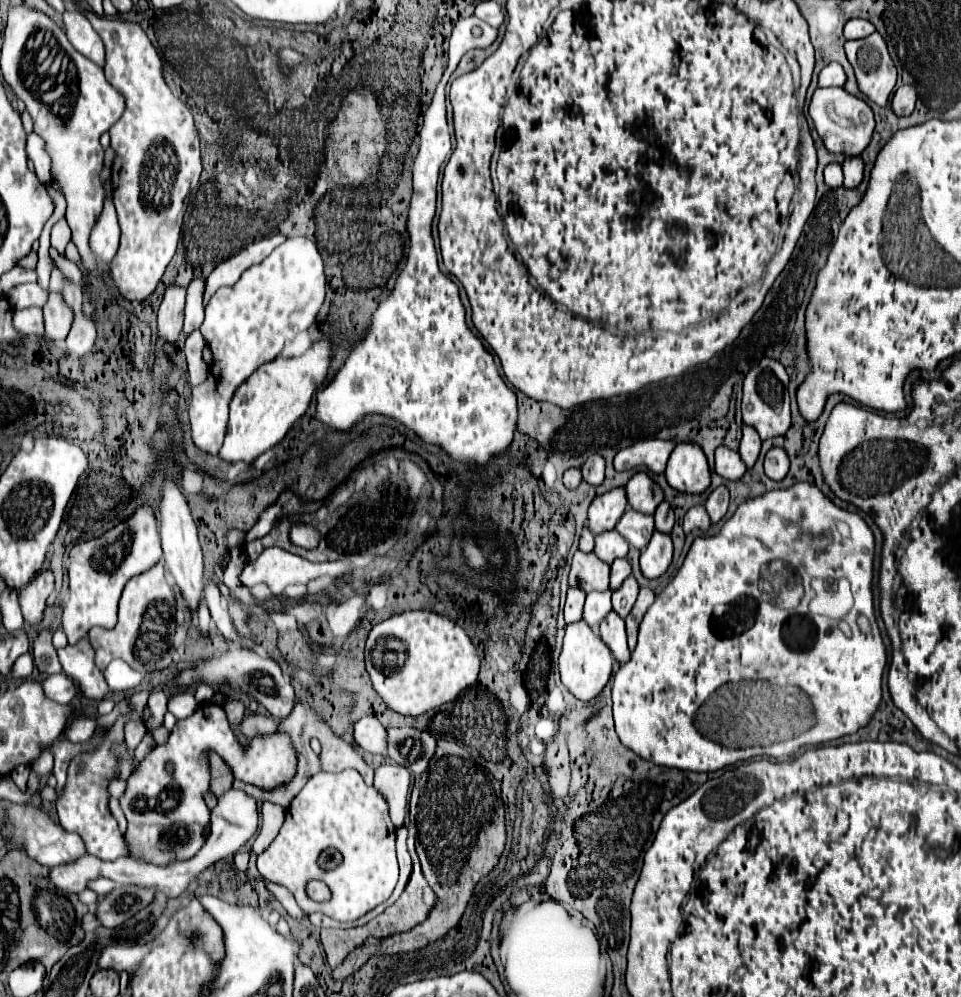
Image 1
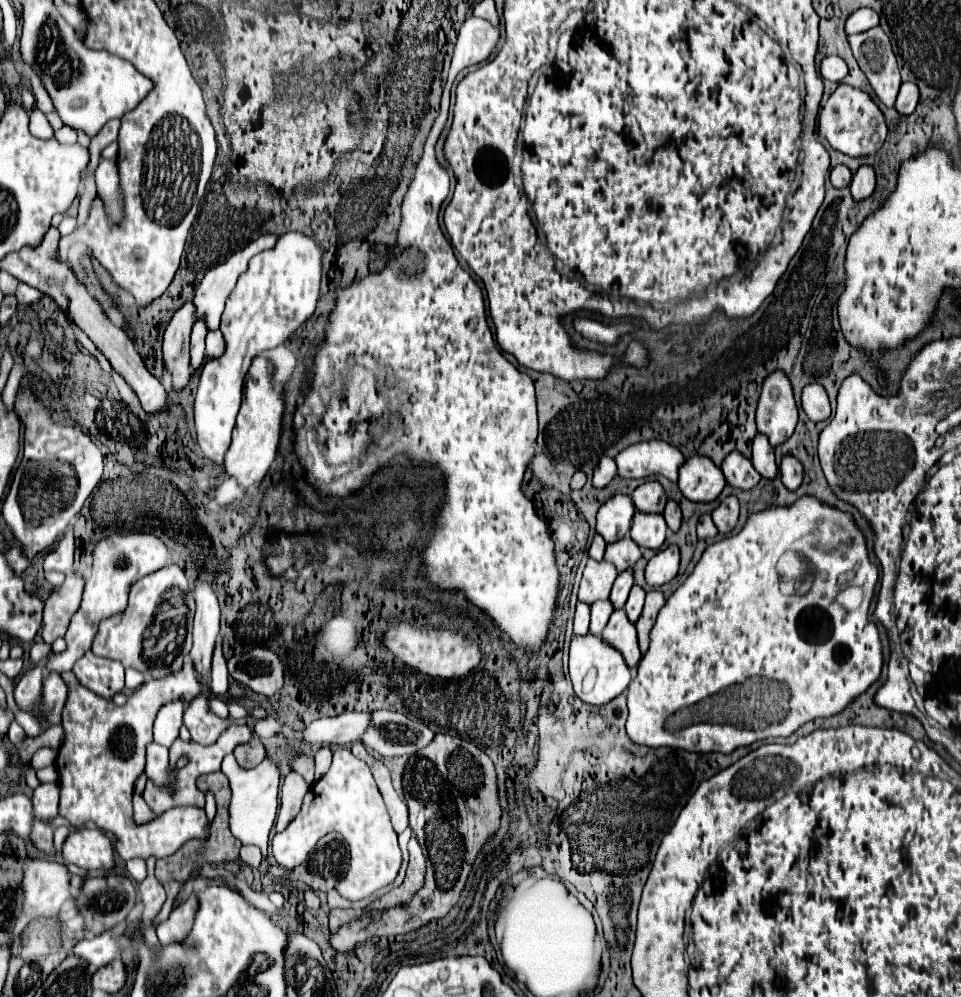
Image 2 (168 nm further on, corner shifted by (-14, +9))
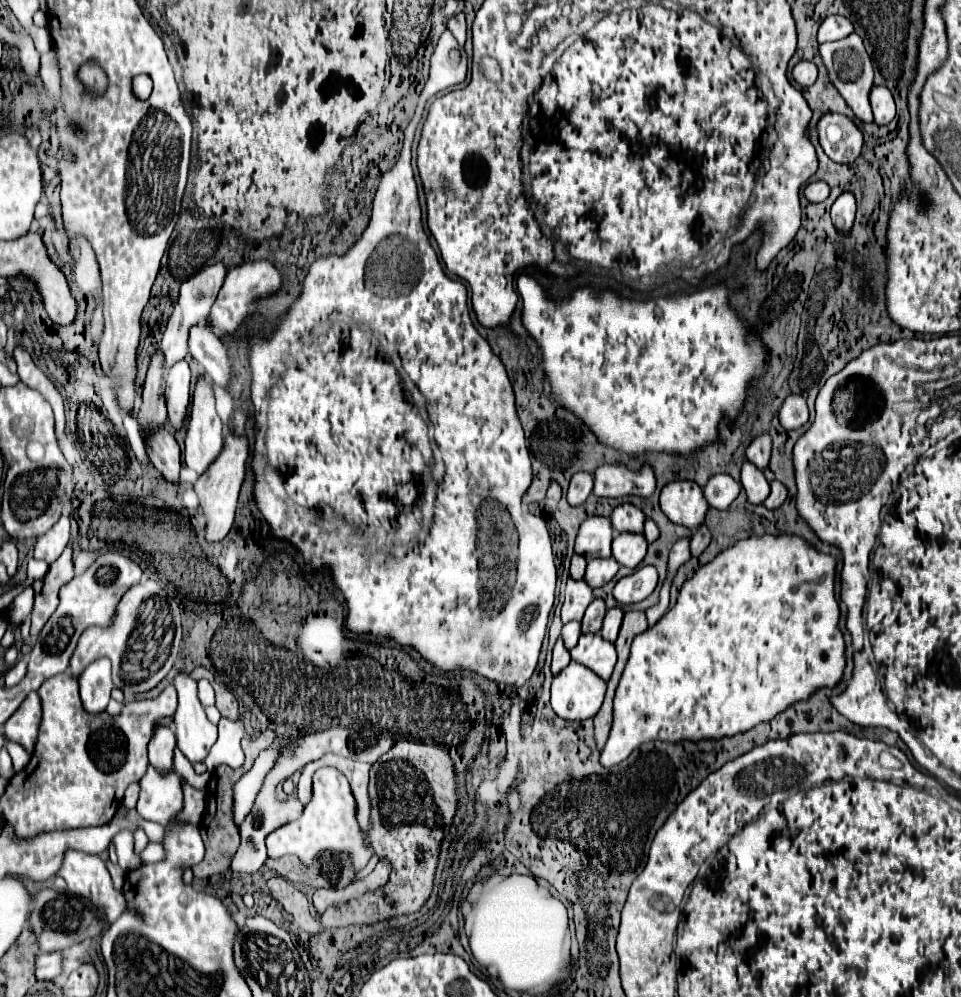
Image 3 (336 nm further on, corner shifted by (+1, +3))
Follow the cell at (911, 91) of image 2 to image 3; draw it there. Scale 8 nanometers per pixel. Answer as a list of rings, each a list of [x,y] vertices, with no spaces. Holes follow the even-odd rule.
[[[872,86],[870,106],[872,106],[872,114],[874,114],[874,124],[886,126],[892,122],[892,118],[896,114],[896,106],[894,106],[894,98],[888,88]]]

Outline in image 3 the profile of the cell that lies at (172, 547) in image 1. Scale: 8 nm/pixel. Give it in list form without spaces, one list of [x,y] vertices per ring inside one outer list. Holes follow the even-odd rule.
[[[184,672],[174,678],[174,686],[178,690],[178,710],[174,714],[178,748],[192,764],[204,762],[216,742],[216,726],[206,718],[196,696],[196,680]]]

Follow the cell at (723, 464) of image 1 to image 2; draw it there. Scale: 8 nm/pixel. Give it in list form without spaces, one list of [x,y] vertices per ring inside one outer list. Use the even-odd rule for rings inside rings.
[[[731,452],[723,460],[721,470],[723,470],[723,474],[731,486],[745,488],[745,490],[753,488],[761,480],[761,474],[753,468],[751,460],[747,456],[743,456],[741,452]]]

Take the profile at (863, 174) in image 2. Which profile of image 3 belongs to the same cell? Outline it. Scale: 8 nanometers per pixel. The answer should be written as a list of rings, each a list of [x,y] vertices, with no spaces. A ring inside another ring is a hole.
[[[844,192],[836,198],[832,204],[832,224],[840,234],[848,234],[854,224],[854,212],[856,212],[856,200],[850,192]]]

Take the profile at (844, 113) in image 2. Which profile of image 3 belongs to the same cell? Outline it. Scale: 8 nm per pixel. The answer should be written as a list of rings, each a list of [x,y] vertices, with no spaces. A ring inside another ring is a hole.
[[[824,114],[818,122],[818,134],[824,152],[840,164],[854,162],[862,152],[862,132],[846,116]]]

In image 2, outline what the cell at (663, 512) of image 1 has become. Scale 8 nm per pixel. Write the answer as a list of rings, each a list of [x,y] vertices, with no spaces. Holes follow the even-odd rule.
[[[669,500],[669,502],[667,502],[663,516],[665,516],[667,528],[669,528],[671,532],[677,532],[679,526],[681,526],[681,508],[679,508],[679,504],[677,504],[675,500]]]

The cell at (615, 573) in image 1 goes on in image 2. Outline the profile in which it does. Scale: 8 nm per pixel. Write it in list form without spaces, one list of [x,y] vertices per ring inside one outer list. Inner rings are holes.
[[[627,568],[617,576],[613,590],[611,590],[611,596],[609,596],[609,600],[615,604],[615,608],[623,608],[623,604],[627,602],[627,594],[629,594],[631,586],[633,586],[633,570]]]

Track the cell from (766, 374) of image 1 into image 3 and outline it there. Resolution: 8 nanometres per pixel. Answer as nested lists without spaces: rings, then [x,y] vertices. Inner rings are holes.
[[[770,434],[758,436],[746,450],[746,458],[760,470],[764,470],[770,462],[770,450],[772,450],[772,438]]]

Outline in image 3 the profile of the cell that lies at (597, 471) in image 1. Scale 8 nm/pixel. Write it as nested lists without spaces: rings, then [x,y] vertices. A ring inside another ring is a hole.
[[[574,474],[572,480],[570,480],[570,486],[568,486],[568,494],[566,494],[566,500],[570,506],[580,506],[592,492],[592,476],[590,474]]]

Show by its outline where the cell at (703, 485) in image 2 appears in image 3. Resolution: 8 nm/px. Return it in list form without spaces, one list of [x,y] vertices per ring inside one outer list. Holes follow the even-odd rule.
[[[678,480],[664,486],[660,494],[660,508],[670,522],[692,530],[704,524],[708,504],[704,502],[702,488],[696,486],[696,482]]]

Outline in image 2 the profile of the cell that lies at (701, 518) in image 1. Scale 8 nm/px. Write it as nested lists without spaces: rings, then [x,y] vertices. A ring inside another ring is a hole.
[[[703,514],[699,524],[697,524],[697,536],[699,538],[715,538],[717,536],[717,526],[711,520],[711,514]]]

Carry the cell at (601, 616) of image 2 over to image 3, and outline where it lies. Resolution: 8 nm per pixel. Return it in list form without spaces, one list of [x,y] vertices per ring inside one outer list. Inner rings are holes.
[[[568,622],[568,624],[564,624],[560,638],[564,642],[564,648],[572,650],[576,646],[578,638],[580,638],[580,622]]]

